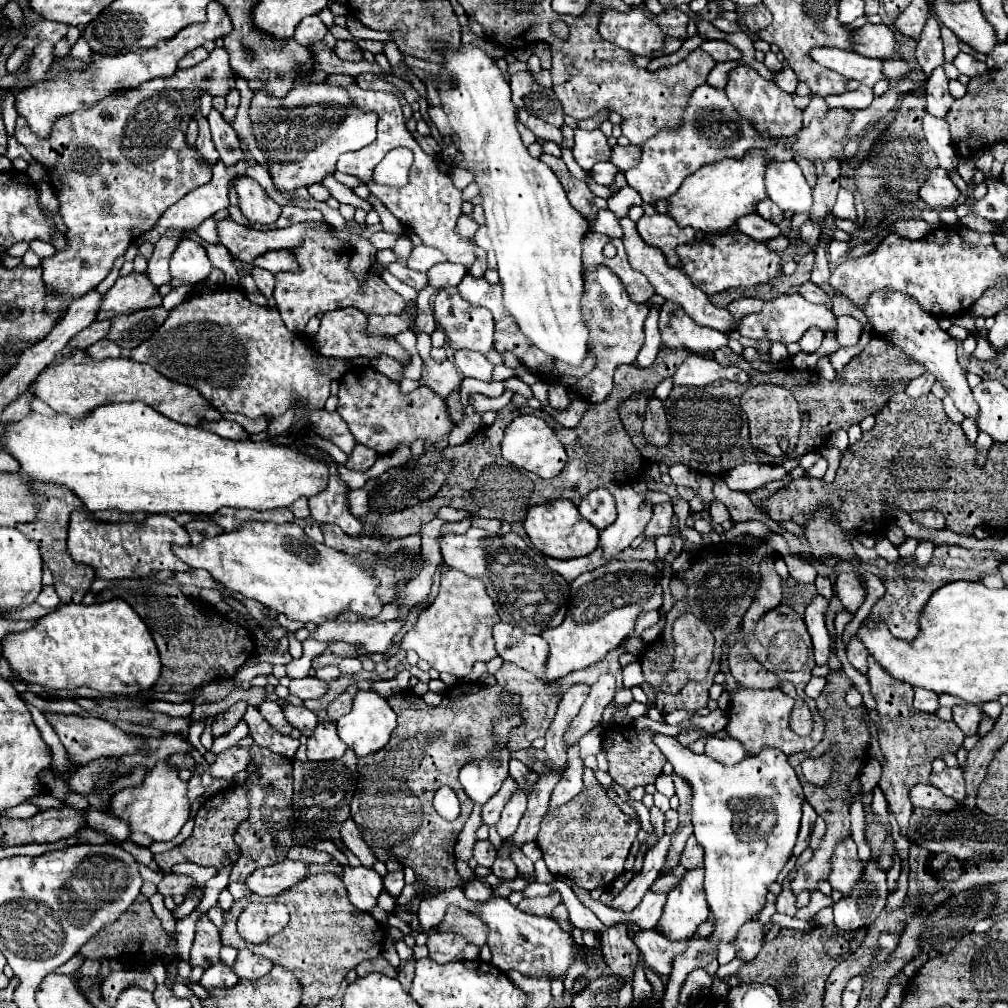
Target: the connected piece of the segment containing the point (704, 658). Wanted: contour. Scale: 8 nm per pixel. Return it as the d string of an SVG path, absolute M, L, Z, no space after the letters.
M681 615L673 623L675 663L663 681L663 689L677 693L685 679L703 681L713 661L713 635L693 615Z

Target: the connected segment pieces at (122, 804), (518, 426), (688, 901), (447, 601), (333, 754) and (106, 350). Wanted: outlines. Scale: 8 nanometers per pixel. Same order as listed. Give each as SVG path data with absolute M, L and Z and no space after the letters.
M161 761L153 769L149 769L141 787L123 789L113 795L109 815L127 821L131 831L141 831L153 841L173 841L189 819L189 811L191 805L187 799L187 783L177 777L177 769Z
M521 415L513 419L513 423L505 429L505 437L501 441L501 453L515 467L533 471L543 479L553 479L555 475L559 475L567 461L565 449L557 439L555 431L543 419L534 415Z
M691 869L675 885L675 889L667 893L667 903L657 929L663 931L667 939L679 941L691 937L695 929L707 921L707 917L709 907L705 903L703 871Z
M453 567L441 573L441 589L437 599L421 613L417 625L403 637L399 647L415 651L439 673L467 677L475 661L491 661L497 657L491 627L499 621L497 609L485 591L485 583L473 579Z
M321 721L313 735L307 737L307 757L309 761L329 761L329 759L341 759L347 751L347 745L337 735L335 723Z
M101 339L95 345L87 347L87 353L93 359L105 359L105 357L119 357L121 355L121 349L117 347L117 343L111 343L109 339Z

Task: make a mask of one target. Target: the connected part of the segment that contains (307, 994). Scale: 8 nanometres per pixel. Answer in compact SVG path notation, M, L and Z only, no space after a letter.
M331 873L309 875L301 879L301 883L289 887L289 891L275 895L273 899L287 903L286 906L291 913L289 927L283 933L269 937L263 945L253 945L241 939L235 923L237 923L237 915L249 905L249 895L245 895L243 899L237 899L229 911L223 913L221 941L227 947L235 947L235 949L245 947L255 955L263 955L271 959L273 965L281 965L293 971L293 975L303 987L303 999L301 999L303 1007L313 1007L321 999L333 999L345 975L351 969L355 969L357 963L377 957L383 949L385 927L381 925L381 937L379 937L379 923L371 917L371 913L357 911L357 907L349 903L343 883Z

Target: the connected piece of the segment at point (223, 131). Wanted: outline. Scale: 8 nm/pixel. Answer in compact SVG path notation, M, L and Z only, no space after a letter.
M211 109L209 113L209 125L211 125L211 135L213 135L213 143L215 143L215 149L219 151L221 155L221 161L225 165L233 165L237 163L241 157L243 157L243 151L241 151L241 145L239 145L239 139L237 139L237 133L231 129L231 125L223 119L223 115L215 109Z

